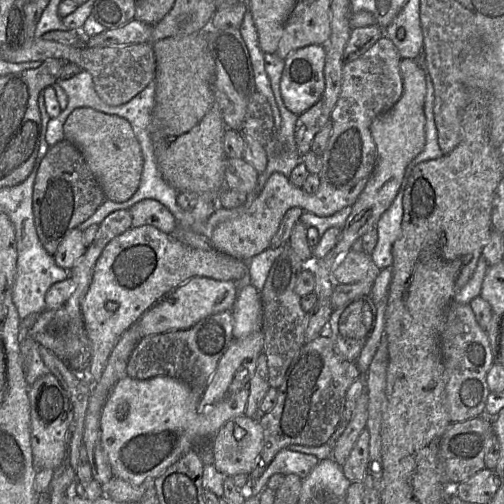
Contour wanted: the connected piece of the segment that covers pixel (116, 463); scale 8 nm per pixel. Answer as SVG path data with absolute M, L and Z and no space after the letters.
M124 376L110 391L100 418L101 444L113 475L133 485L142 485L146 481L154 480L189 450L194 449L199 440L213 438L228 420L243 415L248 397L249 389L244 387L200 411L200 397L196 396L190 386L182 380L165 376L140 380Z

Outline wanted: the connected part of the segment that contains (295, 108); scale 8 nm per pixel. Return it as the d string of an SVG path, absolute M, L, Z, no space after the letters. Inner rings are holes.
M310 45L284 59L280 91L286 108L299 116L321 97L324 87L325 47Z

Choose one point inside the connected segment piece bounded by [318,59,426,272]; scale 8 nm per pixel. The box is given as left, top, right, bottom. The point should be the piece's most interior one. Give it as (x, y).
(399, 134)

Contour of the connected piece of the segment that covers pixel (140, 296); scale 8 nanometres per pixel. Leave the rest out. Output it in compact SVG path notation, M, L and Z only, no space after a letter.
M151 225L131 227L116 236L98 258L91 285L81 304L85 331L91 347L86 378L92 385L97 382L122 334L147 310L190 278L237 281L243 278L247 271L248 261L217 250L191 248L171 234Z

